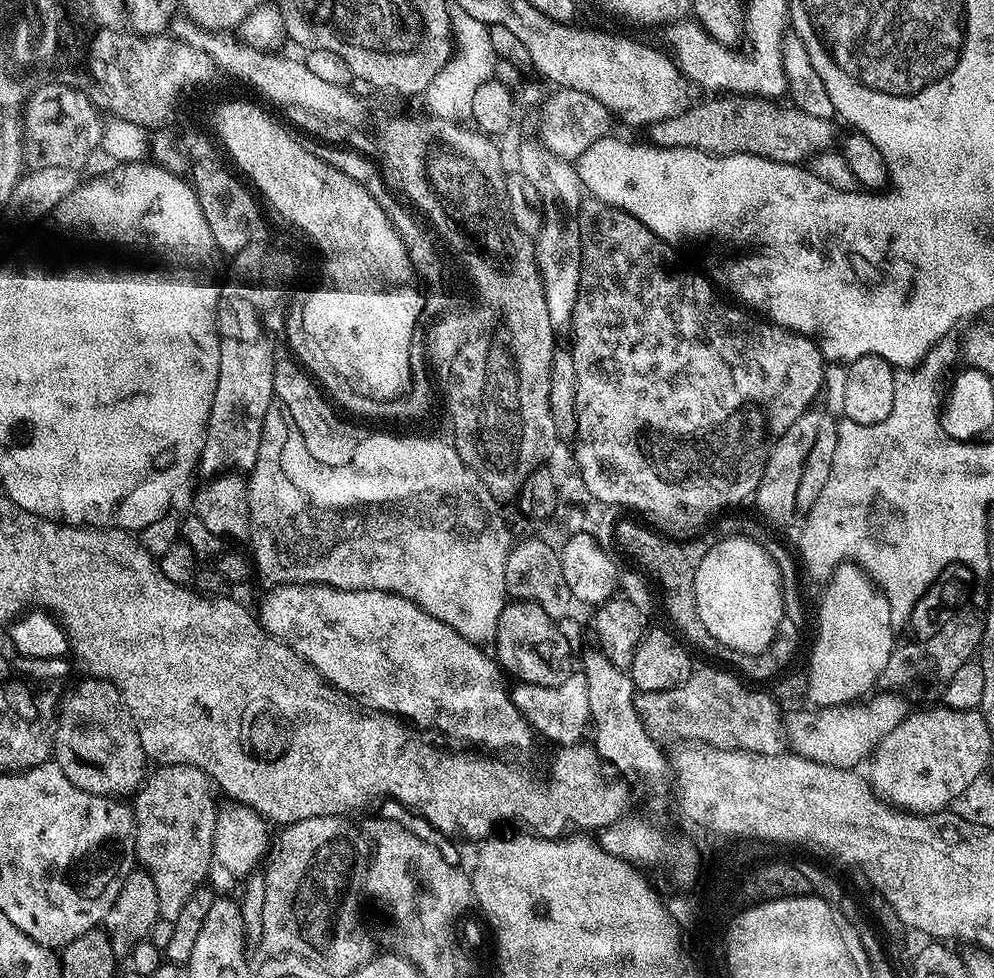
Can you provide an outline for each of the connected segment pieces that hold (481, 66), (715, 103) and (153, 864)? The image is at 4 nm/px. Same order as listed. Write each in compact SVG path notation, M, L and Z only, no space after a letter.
M455 2L448 5L448 17L452 22L452 36L456 43L457 56L440 71L430 82L430 86L422 94L422 100L428 103L427 111L437 116L439 120L454 120L457 122L471 121L470 105L474 93L482 82L493 79L492 71L497 62L497 56L490 42L489 25L478 22L471 14L466 14L462 6Z
M739 94L710 99L707 104L691 105L680 115L649 125L647 139L659 148L698 149L719 156L748 153L783 164L800 164L837 143L832 120L813 118L798 106L779 108L779 103L769 99Z
M165 764L155 769L156 773L149 775L144 783L140 785L134 796L134 811L136 813L136 858L141 865L148 867L148 872L152 875L151 887L158 894L160 902L160 914L165 920L176 921L178 914L182 914L182 906L186 906L191 898L200 888L205 887L208 871L214 868L214 853L212 851L212 840L216 837L216 796L214 784L210 777L200 768L195 768L192 764Z

